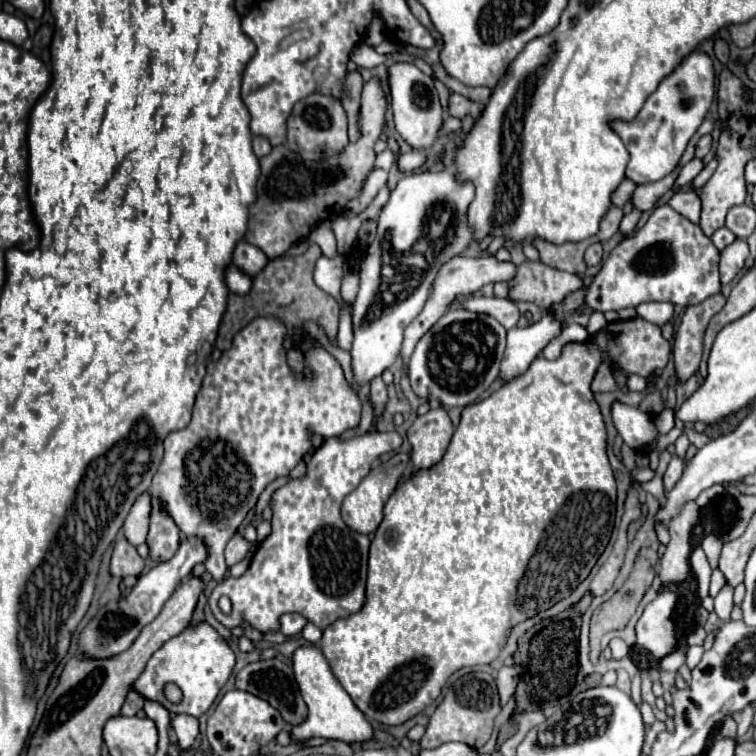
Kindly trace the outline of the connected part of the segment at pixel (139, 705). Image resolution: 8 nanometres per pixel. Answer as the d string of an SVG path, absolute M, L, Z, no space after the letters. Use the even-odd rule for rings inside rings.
M131 689L129 695L127 695L127 699L125 699L125 705L121 709L121 715L137 715L143 709L143 701L145 699L135 689Z

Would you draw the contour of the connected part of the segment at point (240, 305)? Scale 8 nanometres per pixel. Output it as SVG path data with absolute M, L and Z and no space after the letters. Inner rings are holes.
M311 245L309 251L303 255L285 255L285 257L269 261L267 267L255 277L253 287L247 295L243 295L243 297L239 297L235 293L229 295L227 311L223 315L223 323L221 323L219 337L217 337L217 347L221 351L229 349L237 331L241 331L255 317L269 317L269 315L279 317L289 329L289 333L285 337L285 349L291 349L291 333L295 327L303 329L305 319L319 321L323 325L325 333L329 335L329 339L333 339L337 335L339 303L335 297L331 297L329 293L325 293L323 289L319 289L315 285L313 267L315 267L315 245Z

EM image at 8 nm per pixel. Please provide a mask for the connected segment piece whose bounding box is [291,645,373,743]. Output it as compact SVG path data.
M317 645L299 647L293 653L293 671L295 681L301 689L301 695L309 707L307 719L291 729L291 737L295 739L311 739L311 737L323 737L323 739L339 739L345 743L361 743L373 737L373 729L365 715L355 707L351 697L345 693L345 689L339 685L335 675L331 673L331 667L327 659L323 657L321 649Z

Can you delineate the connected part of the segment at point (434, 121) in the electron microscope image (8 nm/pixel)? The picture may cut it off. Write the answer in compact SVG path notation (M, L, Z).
M393 63L389 65L389 91L391 91L393 123L397 133L413 149L431 147L437 141L437 133L443 125L443 109L439 105L439 95L433 85L433 79L411 63Z

